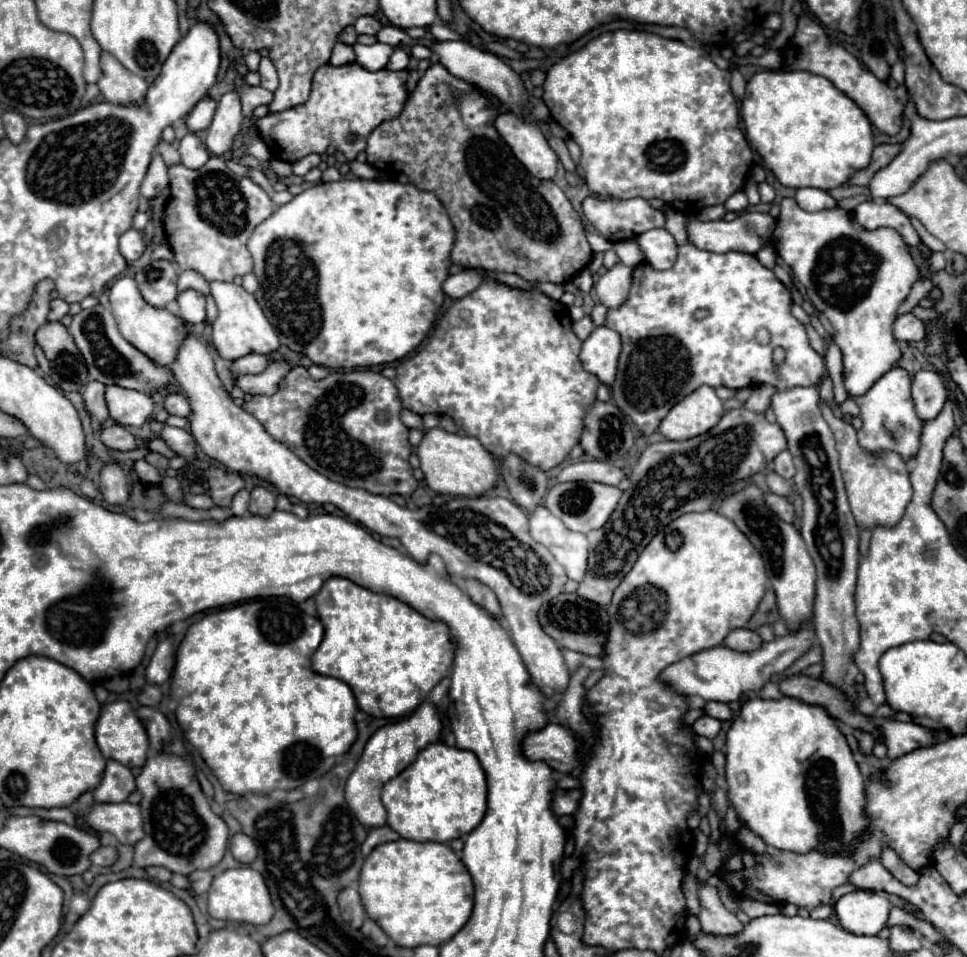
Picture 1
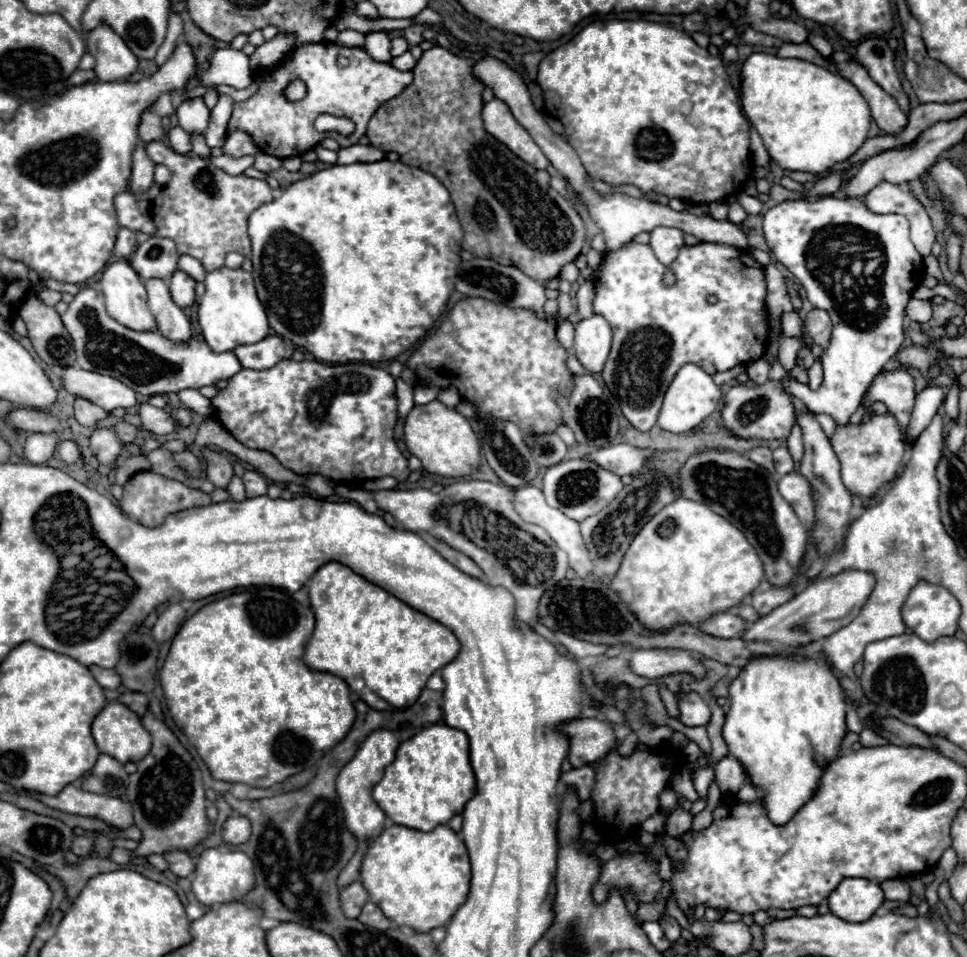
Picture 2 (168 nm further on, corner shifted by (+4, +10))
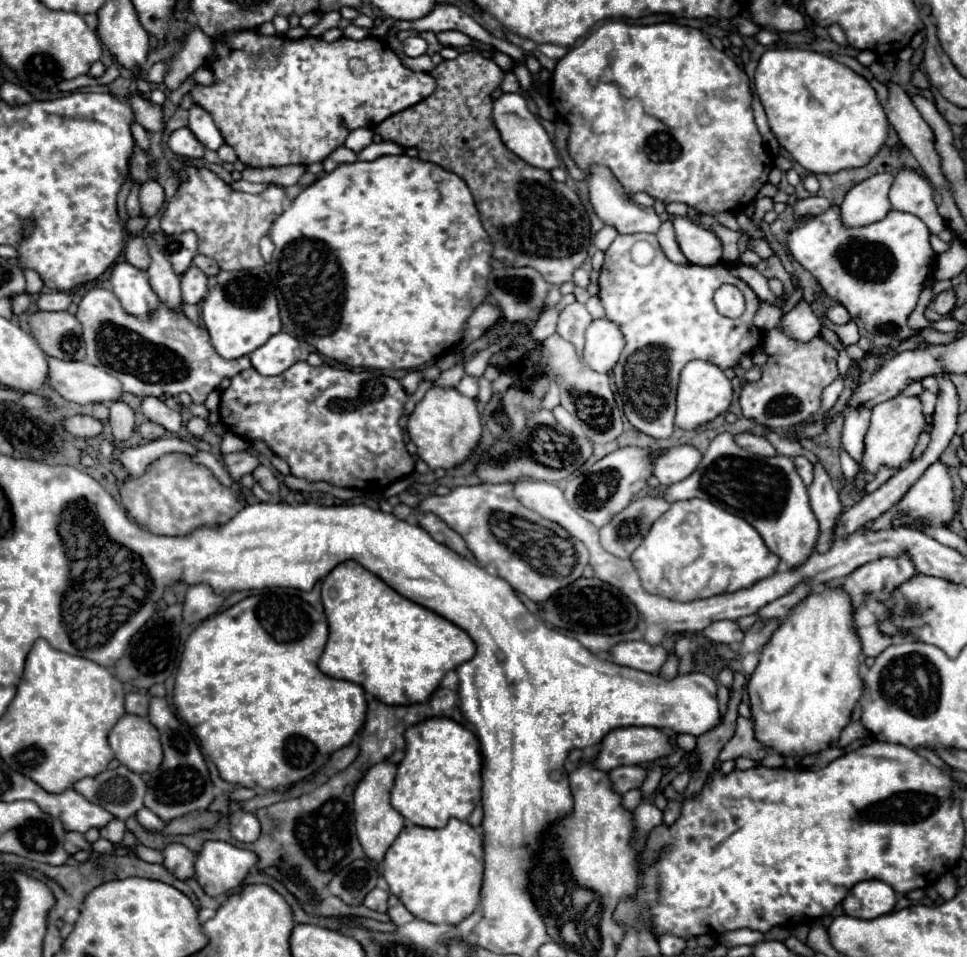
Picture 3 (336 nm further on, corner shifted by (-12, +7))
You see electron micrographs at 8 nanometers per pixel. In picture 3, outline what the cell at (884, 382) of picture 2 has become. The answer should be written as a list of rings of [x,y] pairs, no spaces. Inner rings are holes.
[[[924,390],[924,392],[920,394],[920,402],[922,402],[922,408],[924,408],[924,416],[926,416],[926,420],[930,422],[932,414],[934,414],[934,404],[936,404],[936,394],[932,394],[930,390]]]

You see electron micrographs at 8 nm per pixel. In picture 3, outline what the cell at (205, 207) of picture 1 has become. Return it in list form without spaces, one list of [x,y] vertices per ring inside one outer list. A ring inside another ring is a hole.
[[[172,158],[170,166],[180,172],[186,170],[188,182],[184,182],[174,198],[166,204],[162,214],[162,230],[166,234],[196,232],[198,252],[214,258],[220,270],[248,270],[262,268],[264,260],[258,248],[258,242],[268,234],[274,218],[286,208],[286,194],[280,186],[270,186],[260,194],[246,194],[230,188],[220,176],[208,168],[188,166],[180,158]]]

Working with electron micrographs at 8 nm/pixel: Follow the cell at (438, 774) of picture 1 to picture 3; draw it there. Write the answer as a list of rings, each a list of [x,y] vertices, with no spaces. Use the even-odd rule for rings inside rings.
[[[430,718],[406,730],[406,754],[398,764],[392,806],[412,824],[444,828],[450,818],[466,820],[480,802],[482,754],[478,738],[450,718]]]

